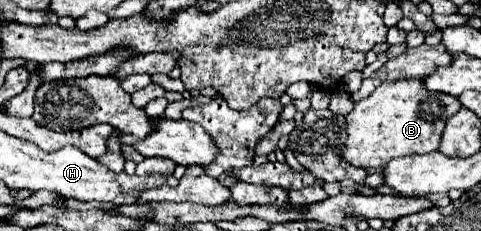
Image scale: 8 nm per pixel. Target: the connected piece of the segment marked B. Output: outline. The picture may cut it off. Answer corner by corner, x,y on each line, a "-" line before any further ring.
398,79
394,83
382,83
374,89
372,95
354,103
354,111
350,115
346,115
348,139
346,139
344,159
356,167
376,169
376,167
384,167
394,157
438,151
438,143
442,139
446,121
452,115
456,115
460,107
462,107
462,103
458,103
458,97
426,91
426,87
422,87
422,79

